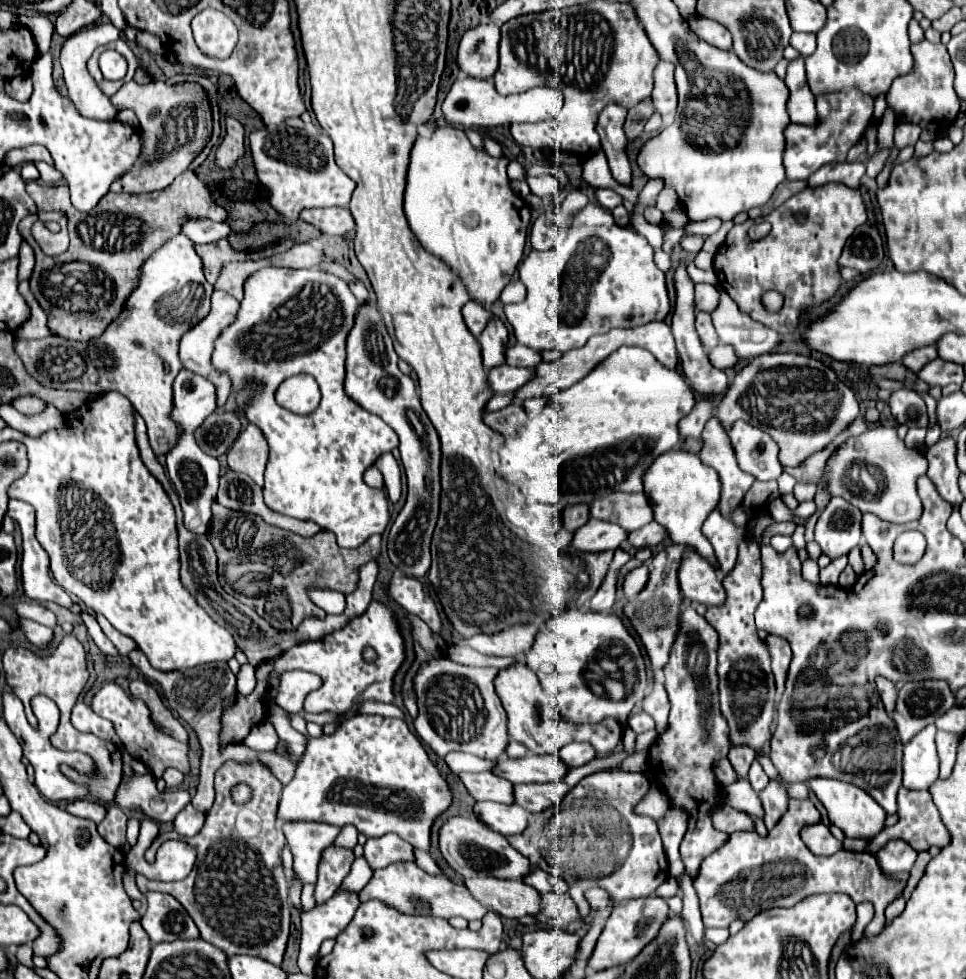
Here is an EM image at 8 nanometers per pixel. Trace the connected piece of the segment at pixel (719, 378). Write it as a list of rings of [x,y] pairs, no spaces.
[[[683,260],[679,262],[679,266],[675,268],[675,292],[677,292],[677,298],[675,298],[675,310],[673,310],[673,318],[671,318],[671,328],[673,328],[673,336],[675,336],[675,342],[677,342],[677,352],[679,352],[679,358],[681,358],[681,366],[683,366],[683,374],[685,378],[689,380],[689,384],[701,394],[701,396],[721,396],[727,388],[727,376],[725,372],[717,370],[709,358],[707,358],[707,352],[703,350],[701,346],[701,340],[699,340],[699,334],[695,330],[695,302],[693,302],[693,280],[689,278],[687,270],[685,270],[685,264]]]

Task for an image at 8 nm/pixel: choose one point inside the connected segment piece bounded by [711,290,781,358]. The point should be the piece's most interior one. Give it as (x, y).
(749, 338)

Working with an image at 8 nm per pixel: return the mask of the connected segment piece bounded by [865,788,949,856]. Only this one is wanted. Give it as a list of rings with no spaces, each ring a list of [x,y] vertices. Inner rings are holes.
[[[901,788],[899,790],[899,822],[895,826],[889,826],[885,828],[877,838],[873,838],[867,846],[865,846],[865,852],[869,854],[877,854],[889,840],[895,840],[895,838],[901,838],[905,840],[907,844],[911,844],[917,852],[921,850],[929,850],[929,846],[947,846],[949,844],[949,832],[945,828],[945,824],[941,822],[941,816],[937,812],[937,806],[933,804],[933,798],[927,790],[907,790],[907,788]]]

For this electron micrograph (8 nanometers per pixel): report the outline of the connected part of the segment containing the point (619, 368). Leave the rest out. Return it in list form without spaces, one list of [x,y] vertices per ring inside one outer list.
[[[621,346],[581,382],[551,396],[541,416],[529,420],[519,430],[519,436],[507,438],[507,442],[499,448],[499,462],[495,470],[507,482],[515,484],[529,500],[545,504],[591,504],[613,490],[643,492],[645,470],[657,456],[679,444],[679,420],[691,412],[693,404],[693,388],[679,370],[665,368],[643,348]]]

